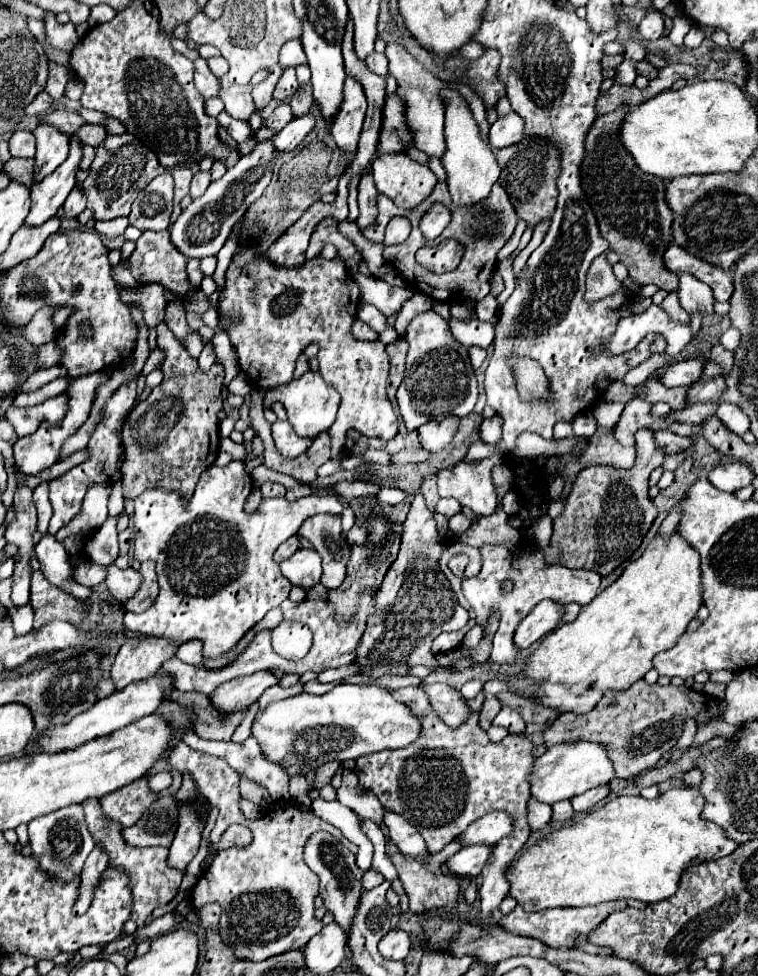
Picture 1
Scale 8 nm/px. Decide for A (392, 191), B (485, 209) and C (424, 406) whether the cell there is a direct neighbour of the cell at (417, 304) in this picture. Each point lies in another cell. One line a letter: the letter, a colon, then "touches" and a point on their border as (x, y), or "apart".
A: apart
B: touches (425, 294)
C: touches (412, 318)

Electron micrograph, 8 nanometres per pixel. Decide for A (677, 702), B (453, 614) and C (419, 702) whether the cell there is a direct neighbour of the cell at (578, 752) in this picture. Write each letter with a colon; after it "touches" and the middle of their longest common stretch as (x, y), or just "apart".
A: touches (591, 741)
B: apart
C: touches (528, 778)

